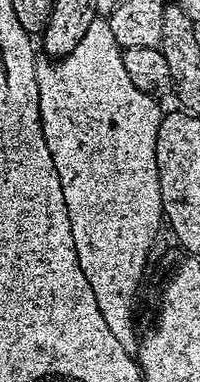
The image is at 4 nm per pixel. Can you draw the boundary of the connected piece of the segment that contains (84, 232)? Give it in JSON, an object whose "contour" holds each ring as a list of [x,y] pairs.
{"contour":[[[95,17],[92,25],[88,25],[88,33],[80,37],[80,45],[72,49],[63,59],[53,60],[49,57],[35,58],[36,85],[40,93],[40,121],[44,129],[44,141],[48,141],[48,153],[52,157],[52,165],[56,165],[56,173],[60,177],[60,189],[64,189],[64,205],[68,205],[68,221],[72,221],[72,241],[76,245],[76,261],[80,261],[80,270],[84,272],[84,278],[88,281],[93,295],[96,297],[96,305],[104,316],[108,329],[112,329],[116,341],[124,345],[124,349],[133,352],[136,347],[136,335],[134,339],[134,323],[131,319],[134,307],[134,293],[142,281],[142,274],[146,271],[146,262],[150,259],[150,250],[154,247],[154,238],[158,230],[164,227],[162,213],[162,198],[160,197],[160,177],[156,169],[156,133],[160,129],[163,108],[158,108],[159,100],[155,96],[144,93],[132,85],[132,77],[128,77],[128,69],[124,69],[124,48],[118,44],[116,37],[112,37],[110,20],[106,17]]]}

